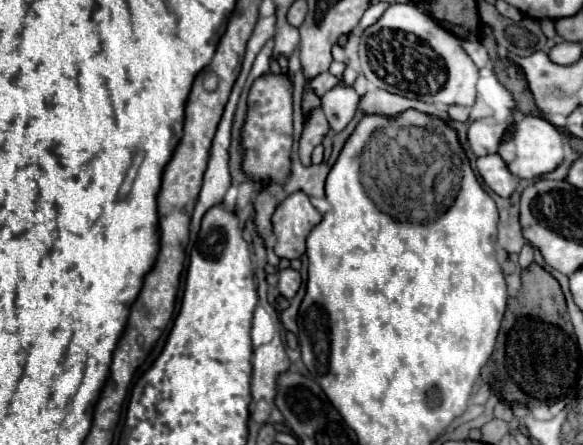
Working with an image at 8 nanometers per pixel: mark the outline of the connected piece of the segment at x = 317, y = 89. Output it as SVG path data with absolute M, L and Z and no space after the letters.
M323 72L311 80L307 80L307 86L321 98L325 92L329 92L333 86L337 86L341 80L337 76L333 76L331 72Z

